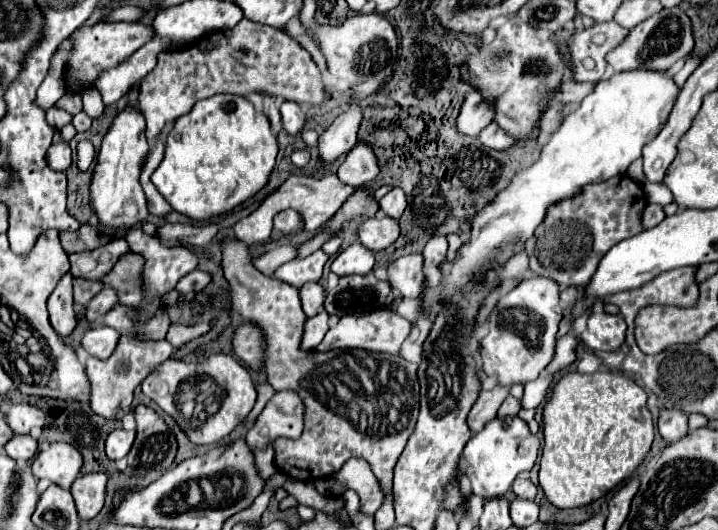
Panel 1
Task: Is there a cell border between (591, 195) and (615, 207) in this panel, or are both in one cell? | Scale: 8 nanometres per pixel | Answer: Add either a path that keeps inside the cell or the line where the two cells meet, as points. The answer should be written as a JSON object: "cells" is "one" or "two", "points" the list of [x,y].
{"cells":"one","points":[[612,207]]}

